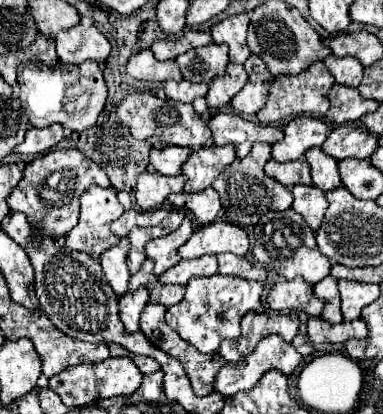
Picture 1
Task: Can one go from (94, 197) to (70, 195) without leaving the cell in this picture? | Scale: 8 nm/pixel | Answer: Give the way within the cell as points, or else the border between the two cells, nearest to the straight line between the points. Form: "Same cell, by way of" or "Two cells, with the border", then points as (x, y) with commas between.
Two cells, with the border (64, 236), (66, 236), (77, 225), (77, 222), (79, 221), (81, 213), (81, 196), (93, 184), (98, 184), (102, 187), (111, 186)

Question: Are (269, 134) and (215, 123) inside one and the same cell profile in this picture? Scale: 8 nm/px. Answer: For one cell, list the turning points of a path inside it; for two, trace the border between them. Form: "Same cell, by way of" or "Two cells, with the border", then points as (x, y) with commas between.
Same cell, by way of (249, 129)

